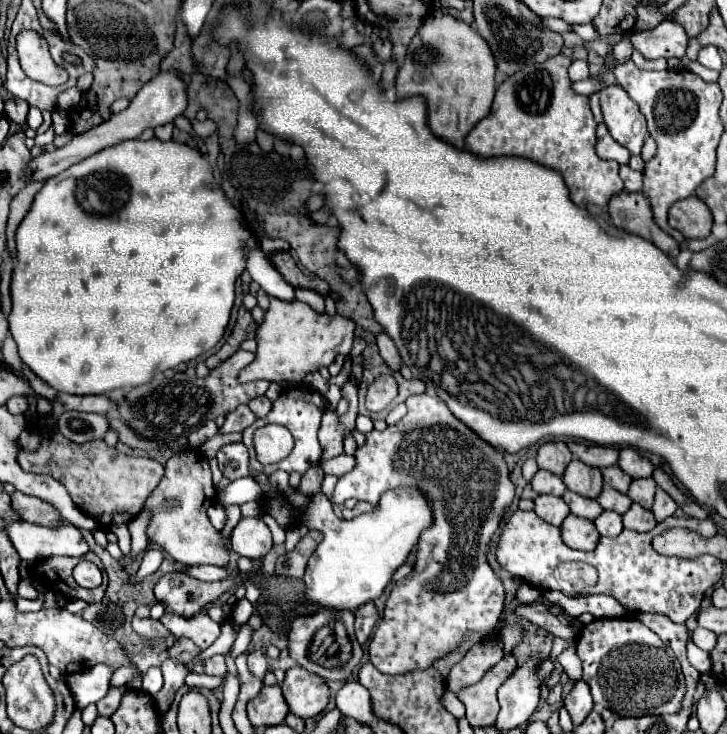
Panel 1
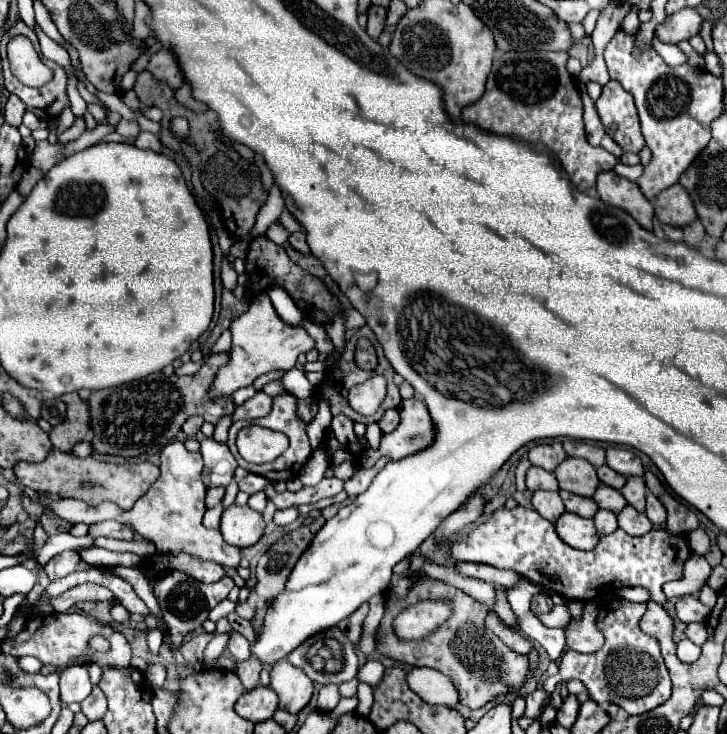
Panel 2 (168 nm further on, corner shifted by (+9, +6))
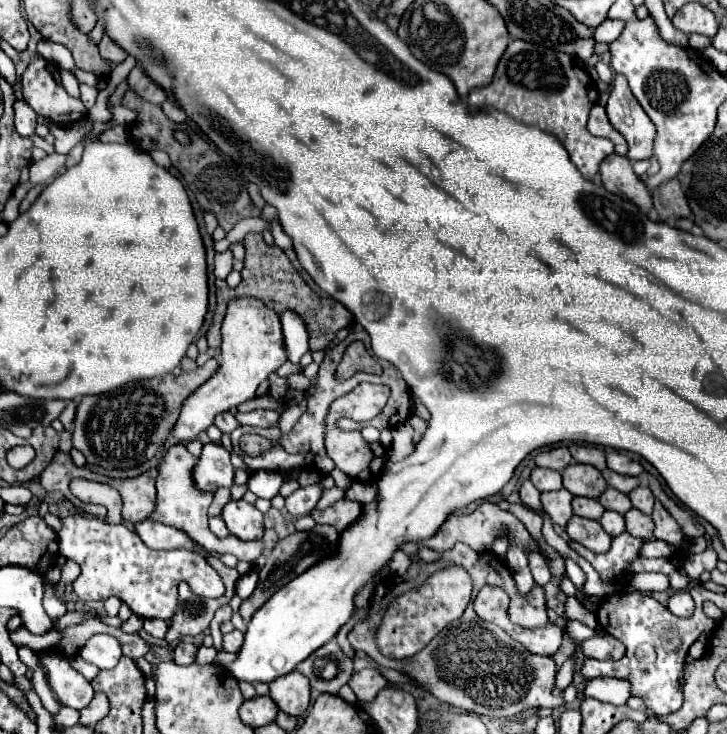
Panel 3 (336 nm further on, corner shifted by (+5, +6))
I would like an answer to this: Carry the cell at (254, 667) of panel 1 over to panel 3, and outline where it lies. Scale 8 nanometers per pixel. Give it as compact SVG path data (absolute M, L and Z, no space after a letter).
M239 630L223 634L223 650L237 652L237 648L241 648L241 640L243 640L243 632L239 632Z

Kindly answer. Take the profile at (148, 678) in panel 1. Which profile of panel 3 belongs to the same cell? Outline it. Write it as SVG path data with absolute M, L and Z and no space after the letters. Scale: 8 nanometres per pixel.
M145 620L143 628L145 628L151 636L155 636L155 638L165 638L165 632L167 632L169 624L163 622L163 620Z

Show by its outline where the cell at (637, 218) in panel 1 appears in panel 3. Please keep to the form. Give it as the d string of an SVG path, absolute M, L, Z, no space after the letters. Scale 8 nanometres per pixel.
M611 154L607 156L603 162L601 162L601 182L603 186L633 202L635 206L641 208L643 214L647 214L653 206L651 206L651 194L647 190L647 186L643 184L643 180L633 172L631 168L631 162L625 158L625 156L619 156L619 154Z

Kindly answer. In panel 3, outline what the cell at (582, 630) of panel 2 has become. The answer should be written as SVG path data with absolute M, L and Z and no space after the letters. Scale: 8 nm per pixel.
M603 634L603 636L593 636L589 640L585 640L581 644L581 650L587 658L597 658L597 660L621 660L623 658L623 652L625 652L625 646L609 636L609 634Z

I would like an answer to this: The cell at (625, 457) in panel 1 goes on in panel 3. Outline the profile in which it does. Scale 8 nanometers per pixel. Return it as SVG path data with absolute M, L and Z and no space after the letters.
M617 450L607 452L607 468L611 468L617 474L625 474L625 476L641 476L643 474L641 462L633 460L627 454L621 454Z

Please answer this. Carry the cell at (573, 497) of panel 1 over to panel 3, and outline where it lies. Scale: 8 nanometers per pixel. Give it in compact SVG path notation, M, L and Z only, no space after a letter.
M573 498L573 514L589 520L599 520L603 516L605 508L595 498Z

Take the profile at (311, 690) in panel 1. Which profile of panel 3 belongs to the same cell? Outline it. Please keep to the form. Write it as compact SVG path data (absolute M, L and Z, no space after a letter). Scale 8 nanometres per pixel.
M293 670L269 684L271 698L289 716L303 716L309 706L309 682L301 672Z

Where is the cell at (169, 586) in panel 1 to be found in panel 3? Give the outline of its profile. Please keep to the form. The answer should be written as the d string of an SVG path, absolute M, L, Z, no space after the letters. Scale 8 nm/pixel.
M215 558L215 570L219 574L225 574L225 594L221 598L217 598L217 600L199 598L199 596L195 596L189 590L189 586L185 582L179 584L181 608L173 616L173 622L171 622L169 630L167 630L165 636L167 642L180 640L183 636L197 636L197 634L201 634L203 630L209 628L209 622L213 620L213 614L233 598L235 584L239 580L239 572L235 568L225 566L217 558Z

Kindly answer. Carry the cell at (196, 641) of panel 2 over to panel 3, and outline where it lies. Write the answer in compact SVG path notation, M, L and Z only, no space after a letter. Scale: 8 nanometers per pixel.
M179 642L173 650L173 662L179 666L189 666L195 662L197 656L197 646L191 642Z

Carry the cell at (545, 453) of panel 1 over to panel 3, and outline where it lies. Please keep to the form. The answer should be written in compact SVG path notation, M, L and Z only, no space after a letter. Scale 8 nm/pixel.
M561 446L561 448L553 448L553 450L547 450L547 452L537 454L535 462L541 468L549 468L549 470L563 472L571 464L571 454L569 454L567 446Z

